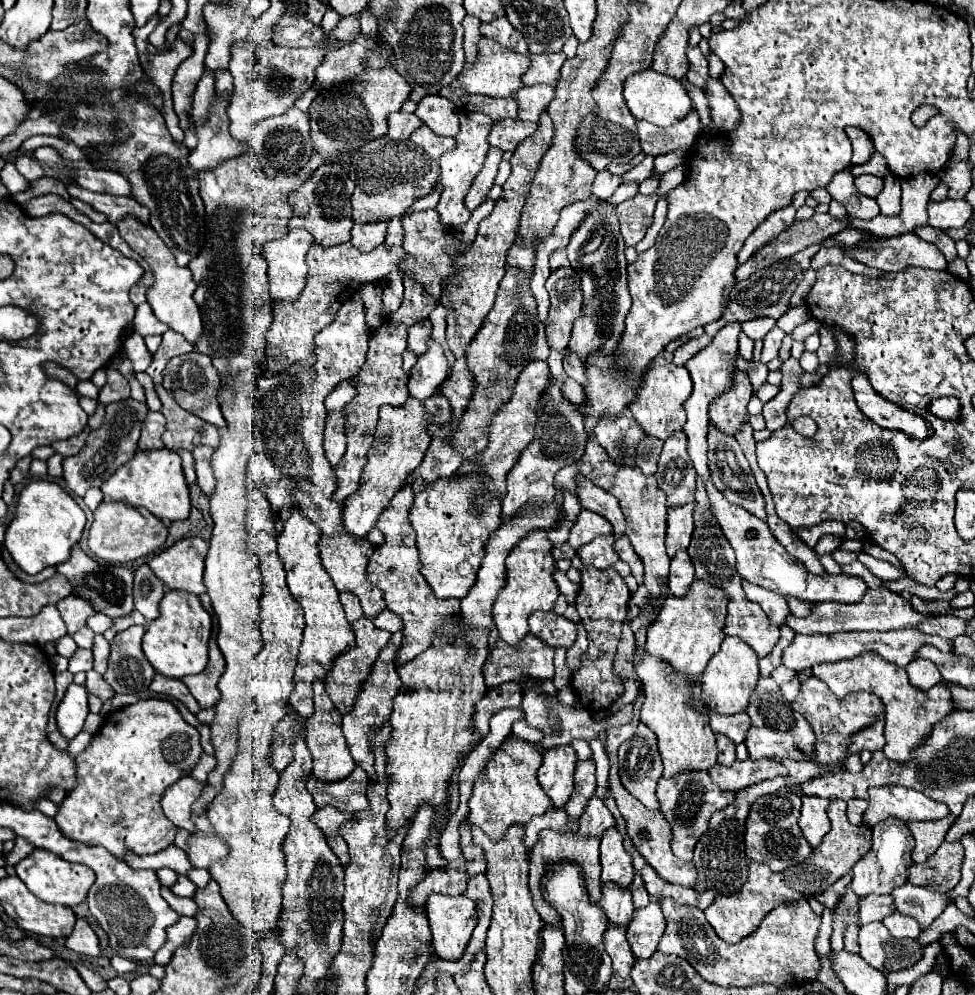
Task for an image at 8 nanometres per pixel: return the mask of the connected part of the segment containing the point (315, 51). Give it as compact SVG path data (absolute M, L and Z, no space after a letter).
M237 42L231 50L229 62L229 72L235 86L235 94L227 108L231 136L249 146L253 124L283 114L311 88L315 80L315 68L321 64L321 58L323 50L319 48L257 48L251 42Z

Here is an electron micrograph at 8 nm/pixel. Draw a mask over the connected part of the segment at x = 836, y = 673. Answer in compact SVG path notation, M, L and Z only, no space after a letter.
M869 652L857 658L815 666L813 676L823 680L835 696L845 696L855 690L869 690L881 698L885 706L885 738L887 738L883 752L889 760L897 762L909 760L911 750L925 740L925 736L931 732L931 726L953 710L951 694L943 682L927 692L917 690L909 684L905 668L901 674L901 666L893 666L893 662L885 662L885 658L877 658L877 654Z

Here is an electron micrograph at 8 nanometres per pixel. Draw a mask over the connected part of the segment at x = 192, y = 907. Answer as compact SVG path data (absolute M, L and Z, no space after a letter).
M161 888L161 896L181 914L181 916L195 916L197 914L197 904L193 898L179 898L175 894L171 894L169 888Z

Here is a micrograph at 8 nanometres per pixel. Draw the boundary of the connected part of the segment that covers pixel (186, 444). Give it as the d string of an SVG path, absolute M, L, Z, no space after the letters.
M155 386L155 390L157 390L157 396L161 398L161 404L163 404L161 412L167 420L167 430L163 434L165 448L169 450L183 448L191 452L193 446L211 446L211 448L219 446L221 442L219 428L213 428L207 422L201 422L201 418L177 406L173 396L163 386Z

